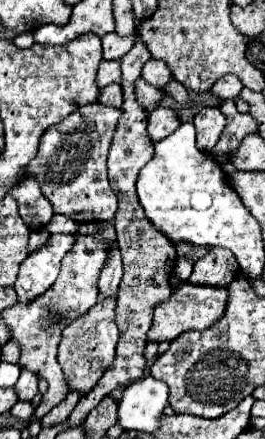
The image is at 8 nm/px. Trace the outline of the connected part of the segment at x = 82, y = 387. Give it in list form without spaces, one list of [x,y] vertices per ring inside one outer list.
[[[100,298],[96,306],[92,306],[86,314],[70,322],[62,332],[58,362],[66,374],[68,386],[80,390],[82,396],[86,394],[86,390],[92,388],[92,384],[96,384],[102,378],[104,370],[114,360],[114,350],[118,342],[118,326],[114,322],[114,308],[116,308],[116,298]]]

